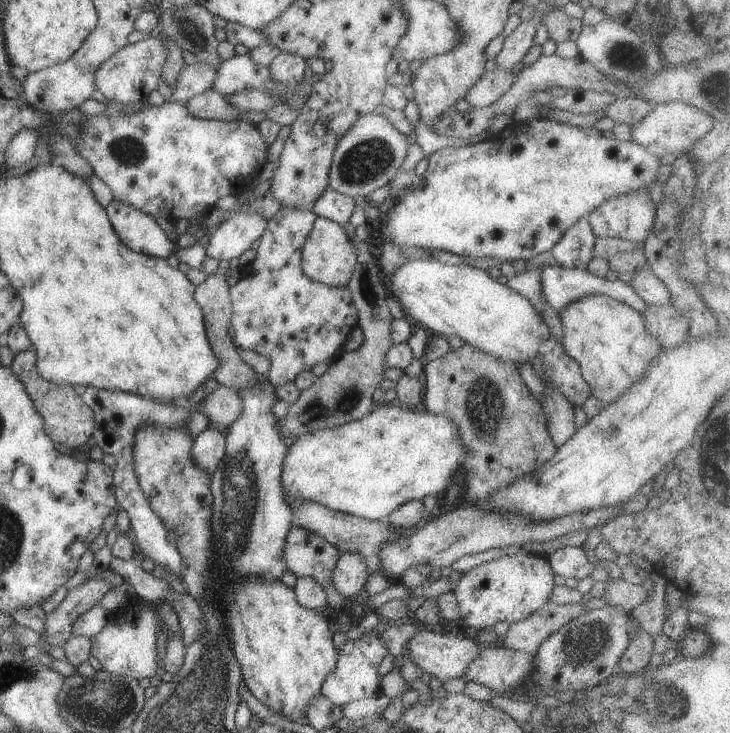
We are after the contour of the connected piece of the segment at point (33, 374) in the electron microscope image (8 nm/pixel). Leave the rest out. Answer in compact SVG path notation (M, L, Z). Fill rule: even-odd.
M34 351L15 353L10 368L18 376L18 380L24 384L28 396L32 398L36 410L40 412L42 420L44 420L46 431L56 444L64 444L68 448L76 449L92 438L96 428L95 414L82 400L80 389L60 386L44 380L38 372L37 356Z

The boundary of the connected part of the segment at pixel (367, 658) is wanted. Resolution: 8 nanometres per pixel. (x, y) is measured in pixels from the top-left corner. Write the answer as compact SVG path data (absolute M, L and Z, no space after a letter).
M369 631L359 639L348 639L337 651L339 660L336 660L334 670L328 672L328 676L324 680L322 688L324 696L329 698L332 703L344 704L379 694L381 677L378 674L378 665L389 653L386 644L380 640L380 633Z

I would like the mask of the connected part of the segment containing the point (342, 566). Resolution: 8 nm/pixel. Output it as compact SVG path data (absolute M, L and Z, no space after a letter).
M341 552L332 576L333 586L344 601L349 602L349 598L365 588L369 574L366 562L358 552Z

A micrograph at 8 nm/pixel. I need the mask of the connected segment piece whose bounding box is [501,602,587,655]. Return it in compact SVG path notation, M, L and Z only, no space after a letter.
M580 603L544 604L528 618L510 624L507 633L502 636L501 644L512 650L534 655L540 644L558 628L562 628L564 624L568 624L568 621L587 611L587 608Z

